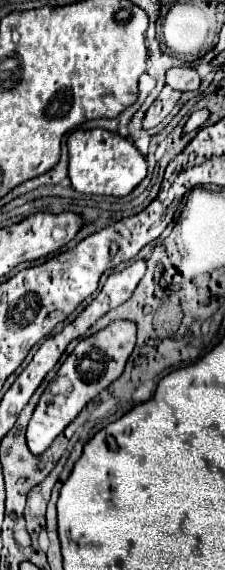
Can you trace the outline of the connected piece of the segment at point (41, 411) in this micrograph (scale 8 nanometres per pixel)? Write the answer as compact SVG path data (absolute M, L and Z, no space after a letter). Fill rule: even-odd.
M115 321L103 331L79 341L79 345L65 359L65 363L61 365L55 377L65 385L57 385L53 381L45 389L27 425L27 447L33 455L45 453L51 447L51 443L57 439L57 435L61 435L63 429L81 413L81 409L103 389L107 389L115 379L121 377L133 347L135 347L135 323L131 321Z

